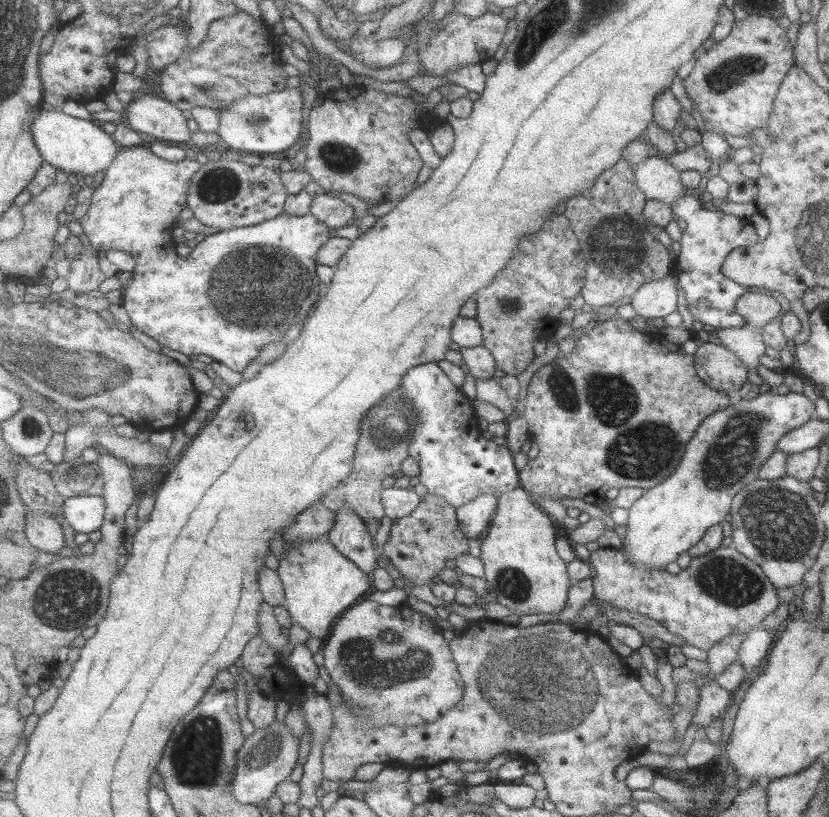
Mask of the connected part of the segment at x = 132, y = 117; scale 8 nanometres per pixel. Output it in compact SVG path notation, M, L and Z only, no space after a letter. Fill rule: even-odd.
M150 89L144 91L138 99L136 99L130 106L126 106L125 121L140 132L151 134L158 139L173 144L191 145L192 130L188 126L188 117L183 110L170 102L168 98L161 95L158 97L151 95Z

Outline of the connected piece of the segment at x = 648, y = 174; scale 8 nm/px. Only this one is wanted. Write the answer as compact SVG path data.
M652 155L635 168L636 180L647 200L658 200L672 207L690 191L682 182L681 171L667 158Z

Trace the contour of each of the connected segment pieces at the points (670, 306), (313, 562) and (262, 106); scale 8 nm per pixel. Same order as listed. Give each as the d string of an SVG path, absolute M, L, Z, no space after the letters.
M665 276L643 284L631 297L631 305L639 316L646 319L662 318L676 312L678 308L678 291L674 277Z
M330 533L315 542L299 546L285 543L285 549L286 557L280 560L279 573L287 590L286 606L290 609L295 624L305 626L312 637L318 637L325 643L343 614L354 607L360 596L374 590L373 577L338 550L331 541Z
M288 87L282 92L256 96L250 94L230 108L221 110L222 124L219 134L226 148L243 150L261 156L282 153L294 148L304 132L304 91L300 87Z

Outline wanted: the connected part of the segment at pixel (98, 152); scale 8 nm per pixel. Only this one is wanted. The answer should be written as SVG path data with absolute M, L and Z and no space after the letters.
M44 109L35 120L35 137L50 165L78 177L85 174L93 177L104 170L108 171L124 149L113 134L108 134L101 122L93 118L76 118L62 110L50 112Z

